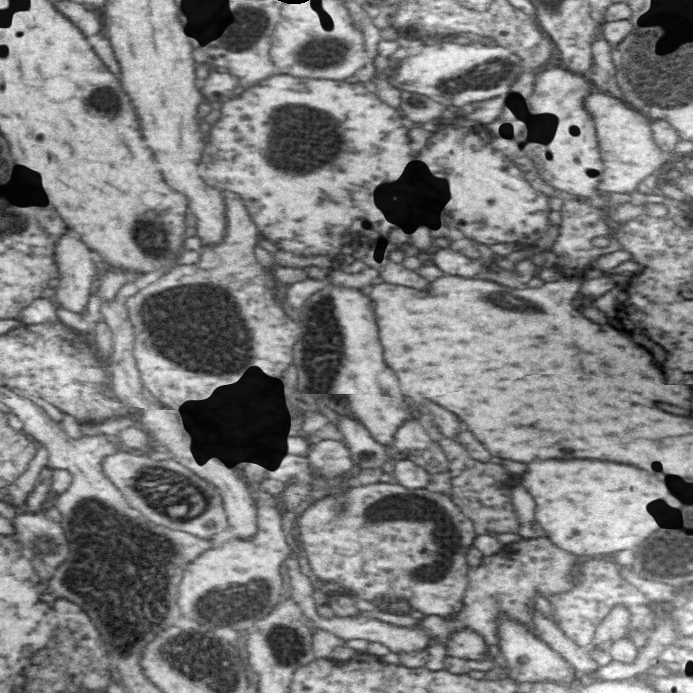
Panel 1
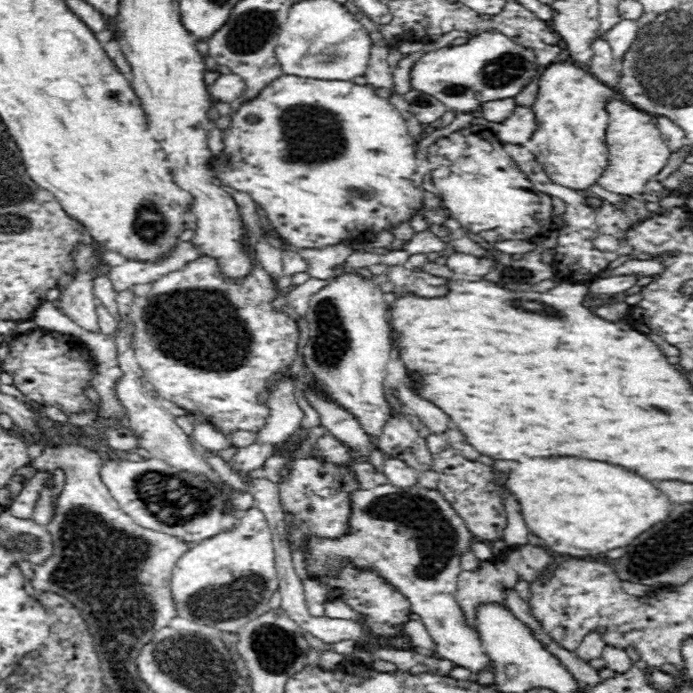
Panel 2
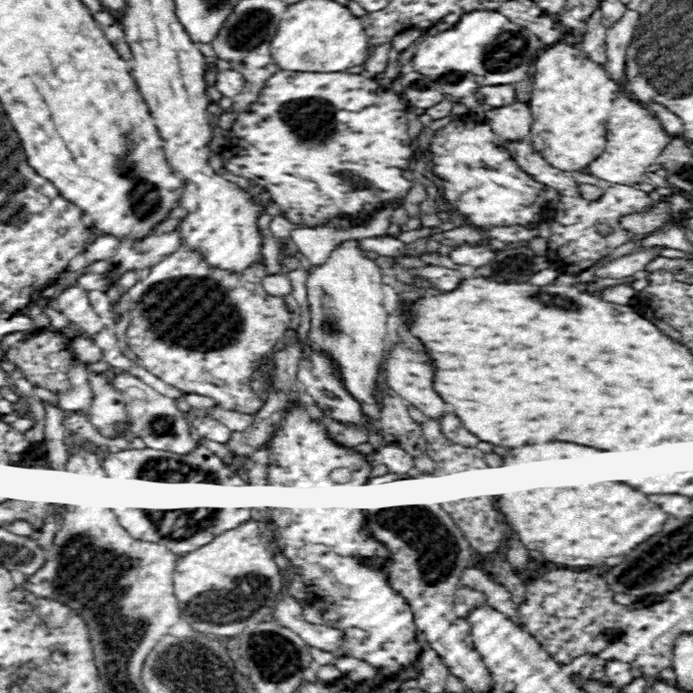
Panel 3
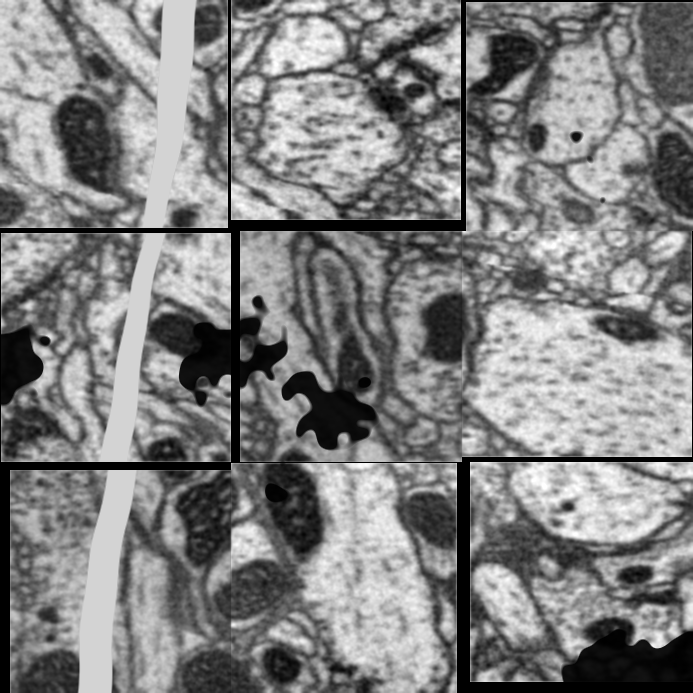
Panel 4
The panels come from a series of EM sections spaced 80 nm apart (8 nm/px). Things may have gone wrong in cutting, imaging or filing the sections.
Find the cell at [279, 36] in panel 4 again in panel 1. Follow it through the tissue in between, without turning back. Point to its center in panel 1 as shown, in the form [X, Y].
[317, 37]

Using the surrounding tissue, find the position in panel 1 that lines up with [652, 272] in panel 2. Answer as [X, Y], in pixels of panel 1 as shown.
[644, 272]

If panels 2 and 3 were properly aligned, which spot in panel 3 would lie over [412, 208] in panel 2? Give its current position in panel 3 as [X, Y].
[412, 196]

